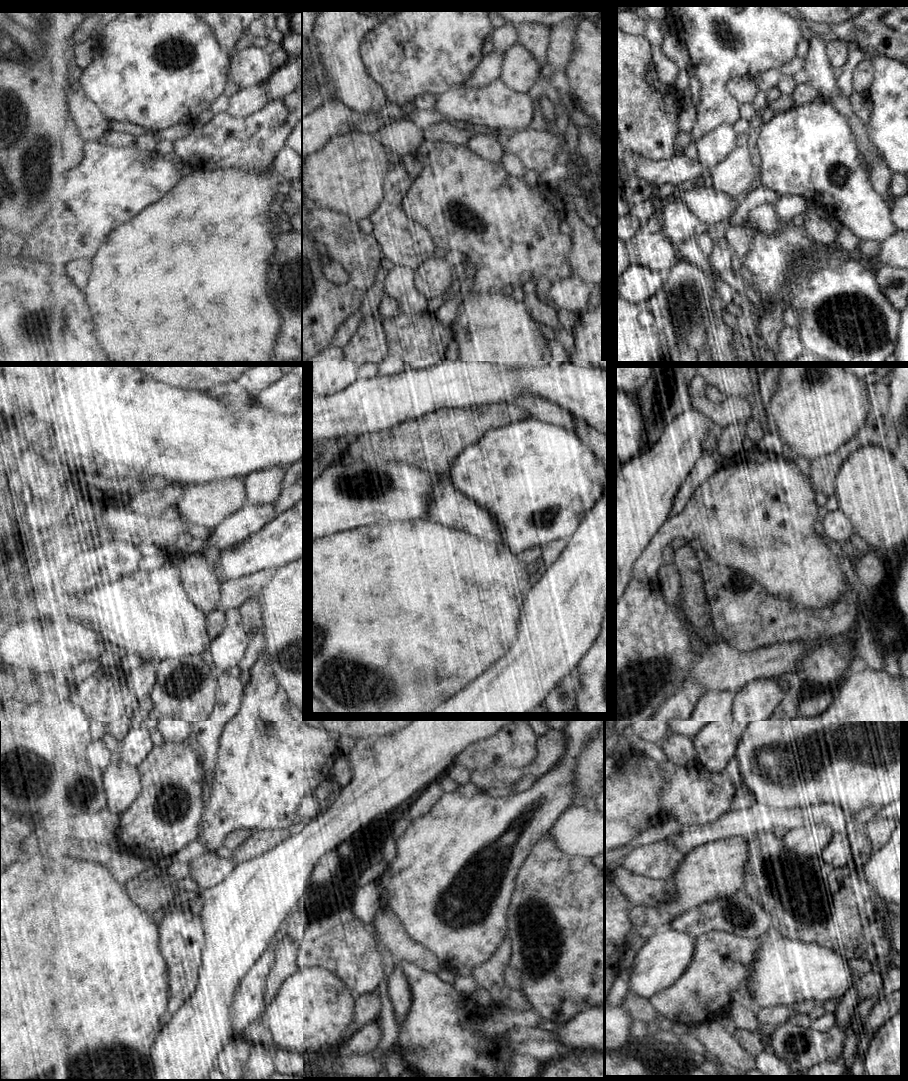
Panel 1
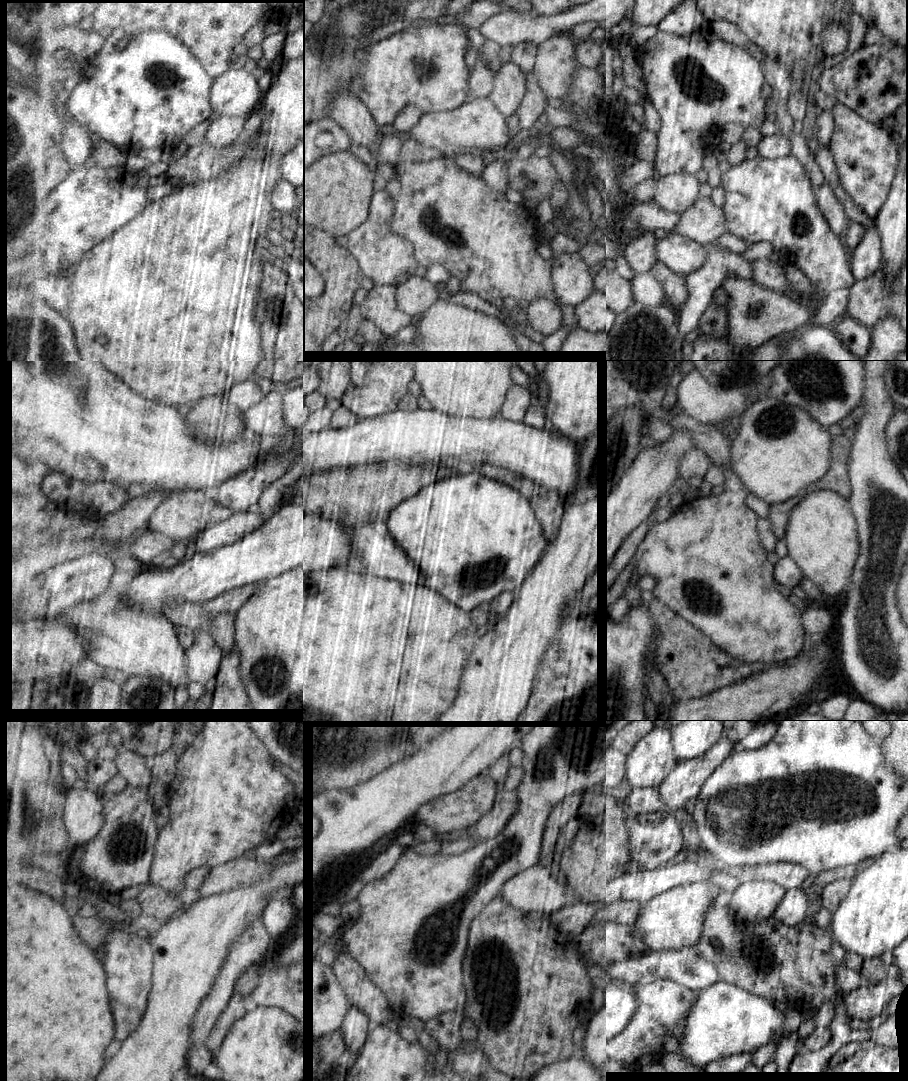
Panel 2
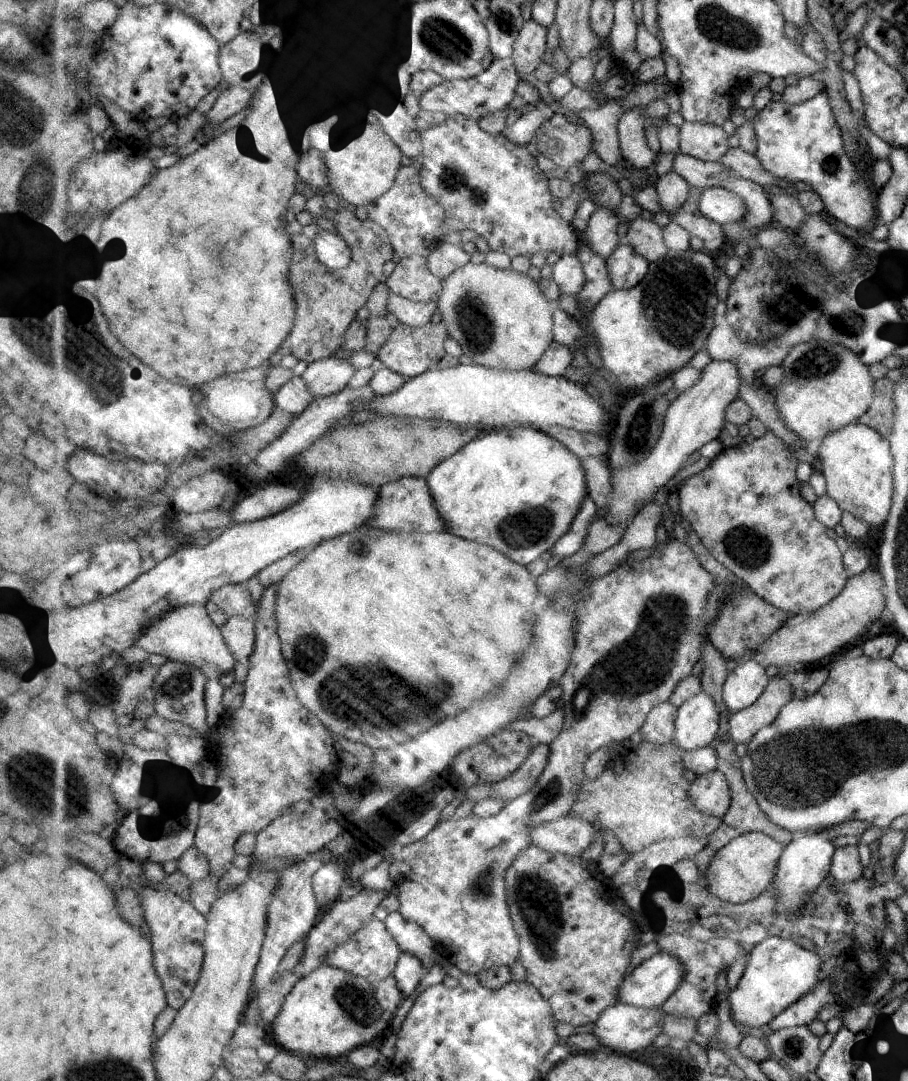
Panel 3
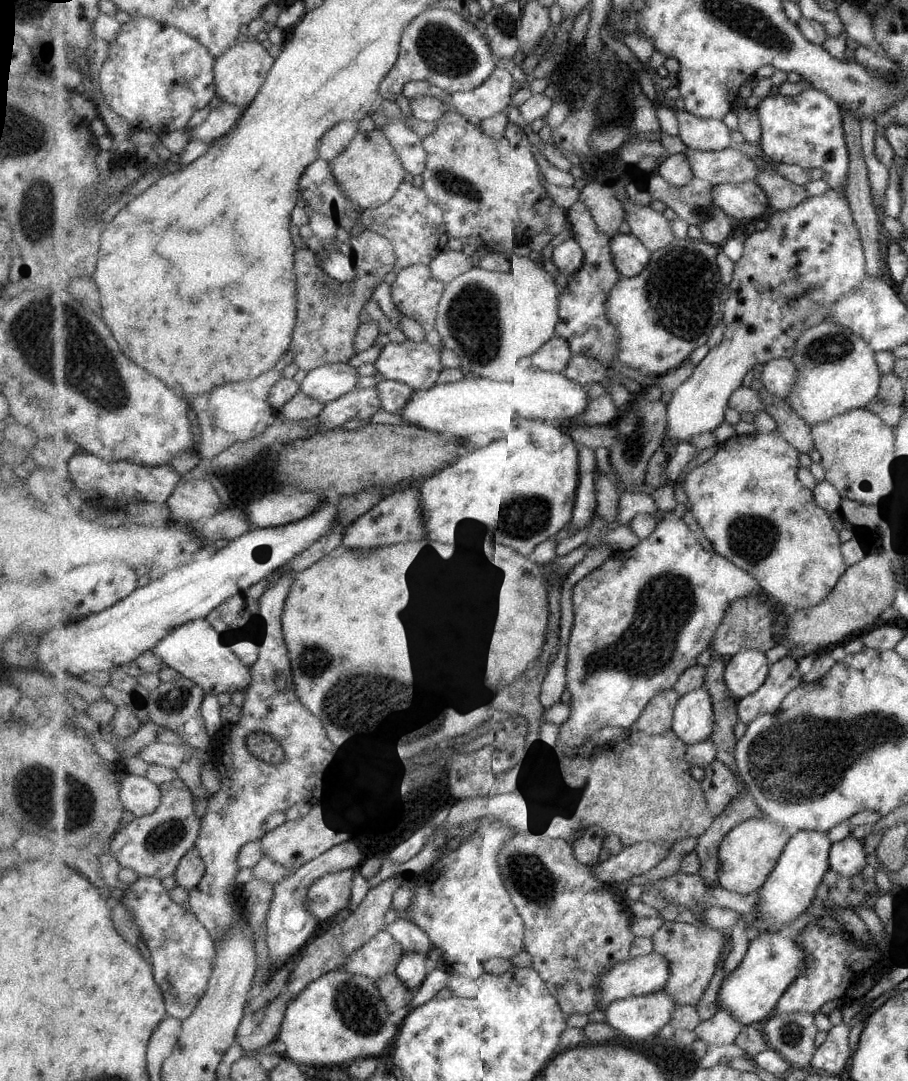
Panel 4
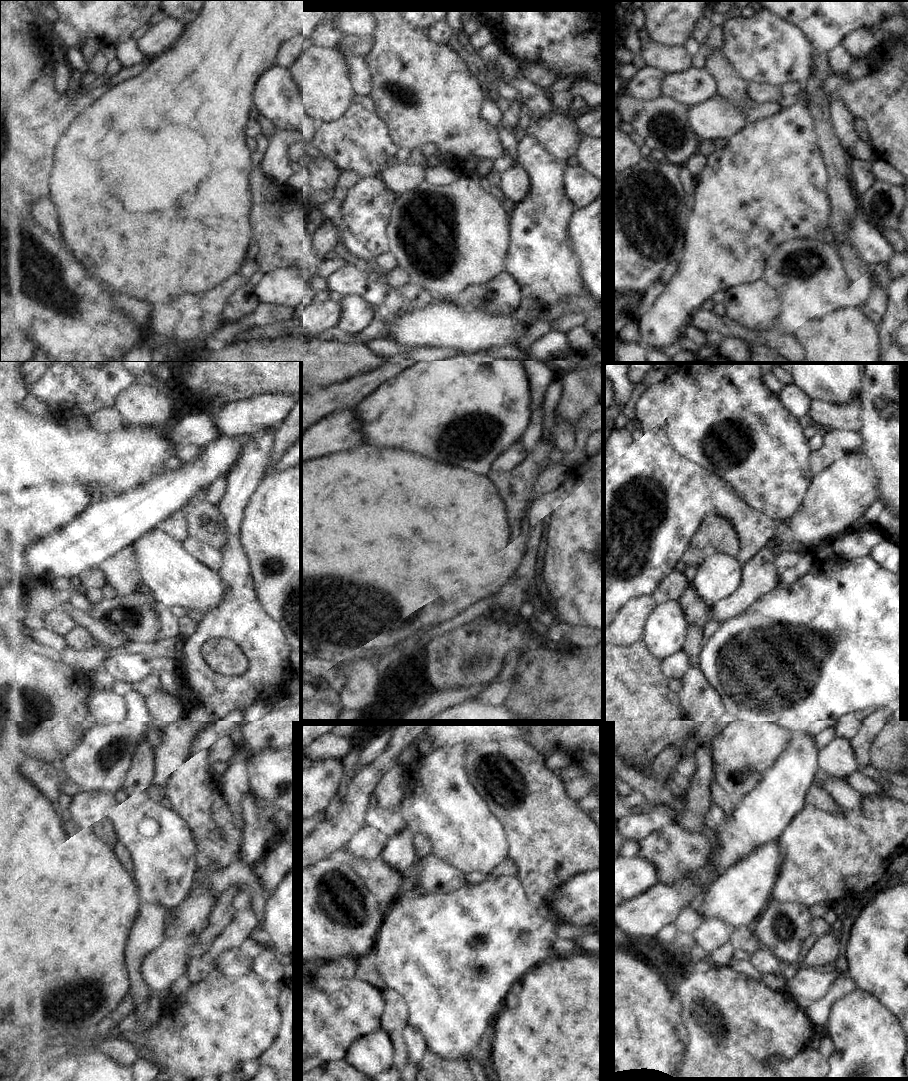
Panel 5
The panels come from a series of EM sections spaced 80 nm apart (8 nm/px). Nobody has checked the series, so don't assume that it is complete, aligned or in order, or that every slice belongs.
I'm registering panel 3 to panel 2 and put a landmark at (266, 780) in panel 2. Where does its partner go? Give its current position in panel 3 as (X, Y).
(308, 743)

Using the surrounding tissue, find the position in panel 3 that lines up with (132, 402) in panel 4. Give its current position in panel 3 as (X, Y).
(132, 392)

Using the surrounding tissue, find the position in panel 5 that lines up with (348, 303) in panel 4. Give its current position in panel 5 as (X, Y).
(302, 209)

